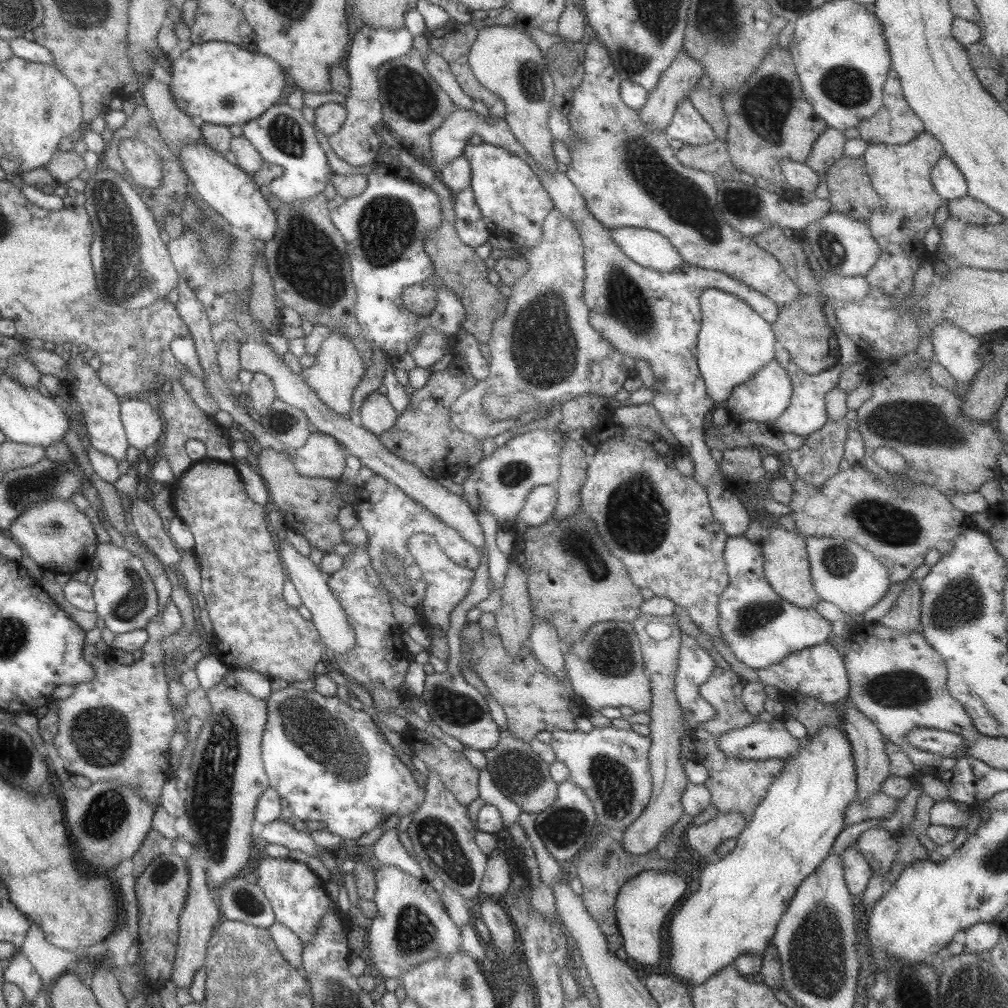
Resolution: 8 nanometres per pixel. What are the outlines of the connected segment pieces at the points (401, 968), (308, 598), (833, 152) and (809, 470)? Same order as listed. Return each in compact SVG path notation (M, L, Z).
M380 865L380 868L374 871L374 878L373 902L377 912L371 917L367 943L370 949L371 970L376 976L399 980L400 976L413 965L432 960L437 956L450 956L461 948L459 927L449 918L439 888L431 888L431 885L423 878L418 879L405 874L393 865Z
M286 540L279 542L276 546L280 548L279 560L283 563L286 577L289 577L289 580L293 583L301 599L301 604L310 612L310 621L317 630L321 642L323 642L326 658L335 654L345 654L347 650L351 650L353 644L355 644L355 635L349 627L349 623L347 623L345 611L341 609L339 601L335 599L335 595L329 589L327 584L328 575L322 573L309 558L299 554Z
M827 127L813 142L805 165L813 169L823 181L825 168L829 168L835 160L843 156L843 145L846 138L842 131Z
M845 417L837 421L827 419L827 422L819 430L804 437L801 447L797 450L788 450L787 457L795 470L796 477L806 484L819 488L819 485L827 478L839 472L838 466L842 459L843 443L848 429L848 421Z

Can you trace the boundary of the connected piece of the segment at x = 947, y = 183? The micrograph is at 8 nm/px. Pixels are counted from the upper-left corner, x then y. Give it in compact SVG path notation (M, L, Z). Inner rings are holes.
M943 155L931 167L930 181L935 193L947 202L966 195L966 182L955 163Z

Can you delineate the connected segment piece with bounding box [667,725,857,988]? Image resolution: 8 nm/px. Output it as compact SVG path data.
M823 725L821 729L814 735L813 738L805 739L801 741L800 748L791 756L787 757L783 761L783 771L779 775L775 775L775 779L771 781L767 793L763 800L757 804L755 811L753 812L751 821L746 823L745 828L736 836L735 848L731 850L729 854L725 854L723 858L713 860L705 864L703 868L697 870L699 874L699 886L694 893L679 906L679 911L675 911L669 919L669 925L667 934L669 935L669 960L671 972L675 974L673 978L681 980L693 988L695 985L703 984L715 971L731 964L737 956L741 954L759 954L765 951L765 947L769 945L772 940L773 934L775 934L775 927L783 915L783 911L787 909L787 905L794 896L794 891L799 886L799 883L817 868L821 864L821 860L827 856L831 848L831 844L835 842L835 837L841 830L843 830L843 812L848 806L847 802L855 799L855 792L857 792L857 783L855 783L855 763L853 763L853 757L849 740L847 739L844 729L839 729L835 725Z

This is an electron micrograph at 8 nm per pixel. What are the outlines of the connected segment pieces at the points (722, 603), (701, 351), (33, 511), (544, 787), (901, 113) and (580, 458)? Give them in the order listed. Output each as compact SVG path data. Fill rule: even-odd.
M743 534L727 537L723 558L728 583L719 595L719 634L739 662L743 662L756 672L758 669L777 664L788 654L829 641L832 636L831 622L823 619L813 607L799 608L783 600L773 591L762 569L764 558L759 544L749 541Z
M715 288L705 289L698 294L698 304L701 325L696 339L696 363L703 378L707 396L715 402L721 402L729 398L735 386L749 380L755 371L773 360L773 351L778 345L770 324L735 295Z
M47 498L33 504L11 522L8 533L38 568L55 574L71 575L79 570L89 570L98 545L89 518L71 501L61 498Z
M507 729L501 730L500 734L497 746L482 752L486 758L486 769L503 795L517 804L521 811L537 815L551 806L557 796L558 784L551 779L548 764L531 750L527 742L513 736Z
M892 69L882 88L881 107L875 115L859 122L856 128L867 144L902 145L923 132L923 123L905 101L898 74Z
M564 435L565 445L561 447L559 479L555 483L557 504L552 516L563 519L579 507L579 490L586 478L588 458L577 442Z

